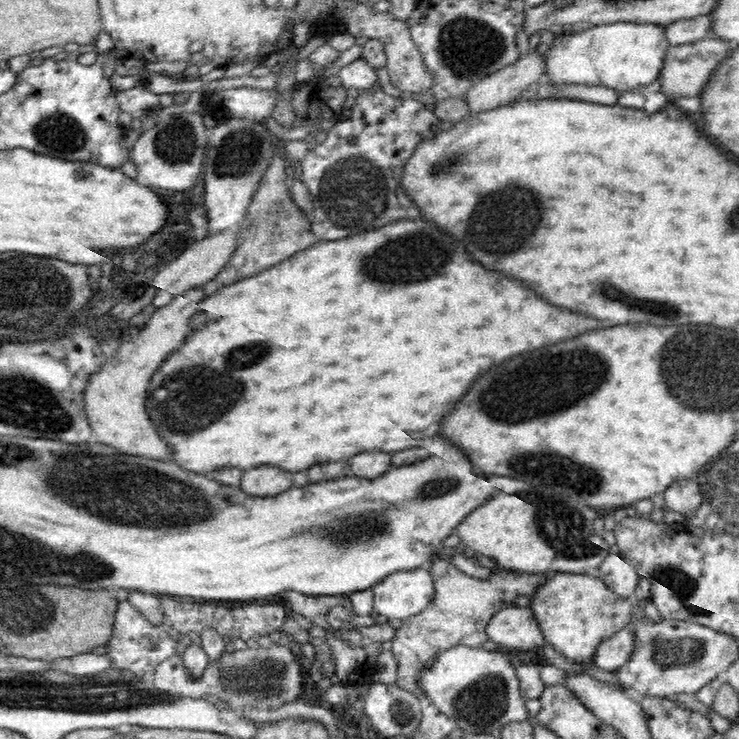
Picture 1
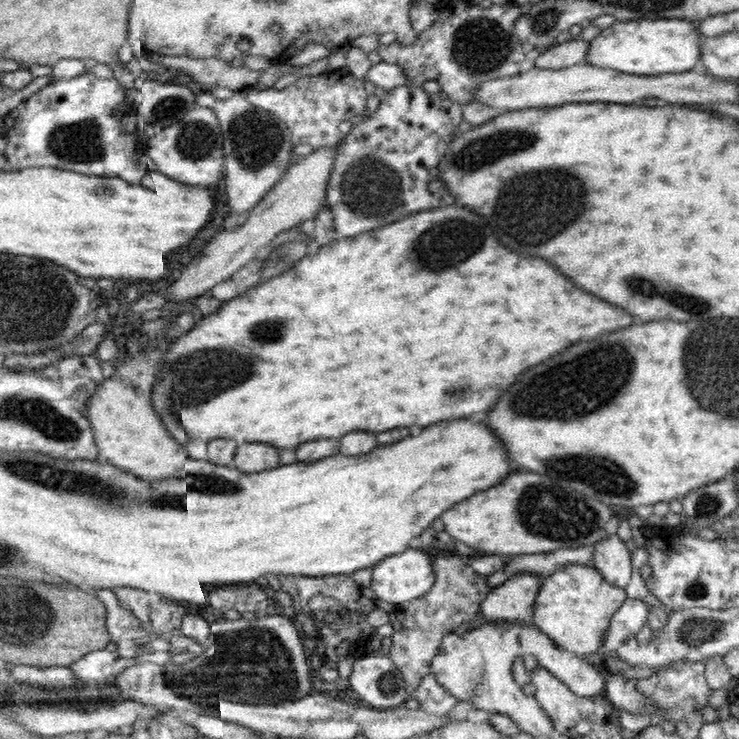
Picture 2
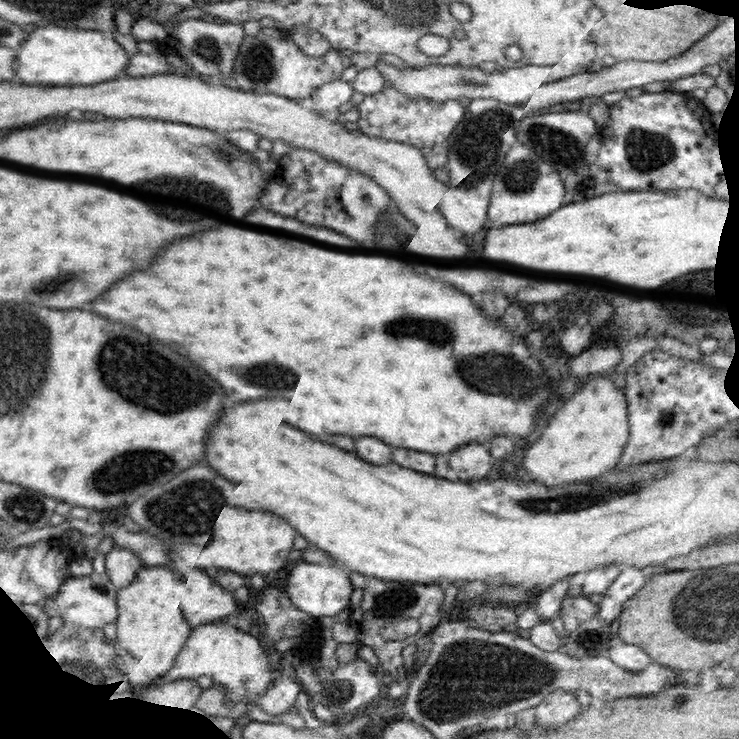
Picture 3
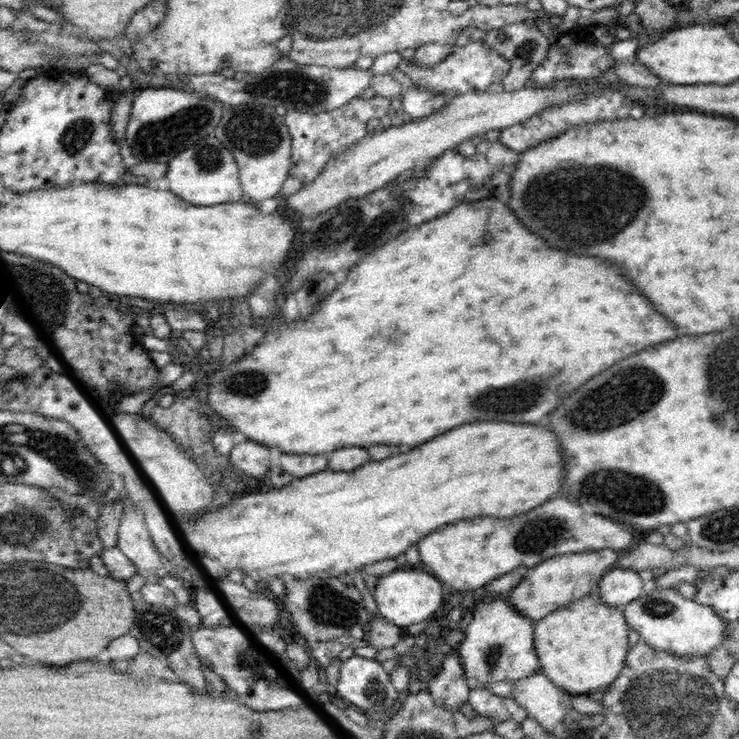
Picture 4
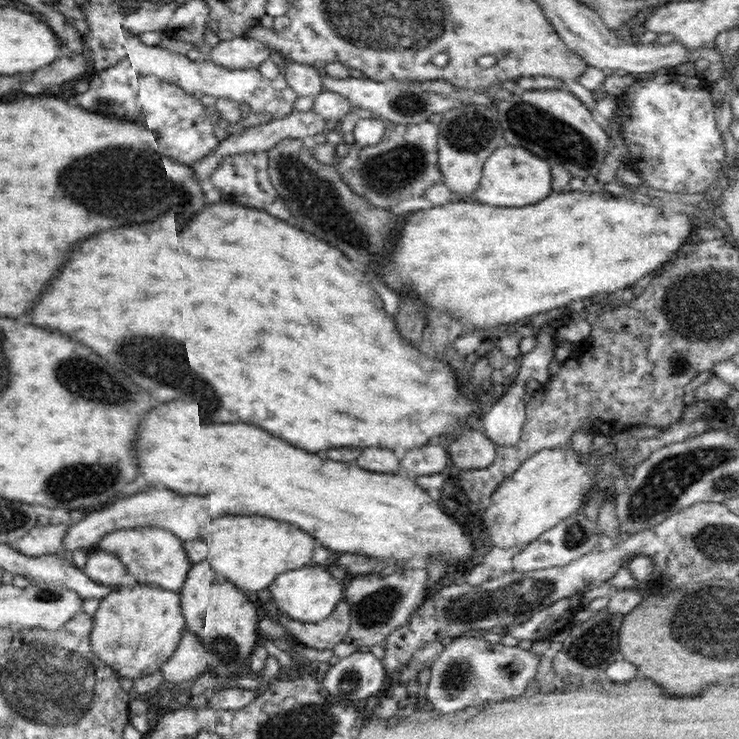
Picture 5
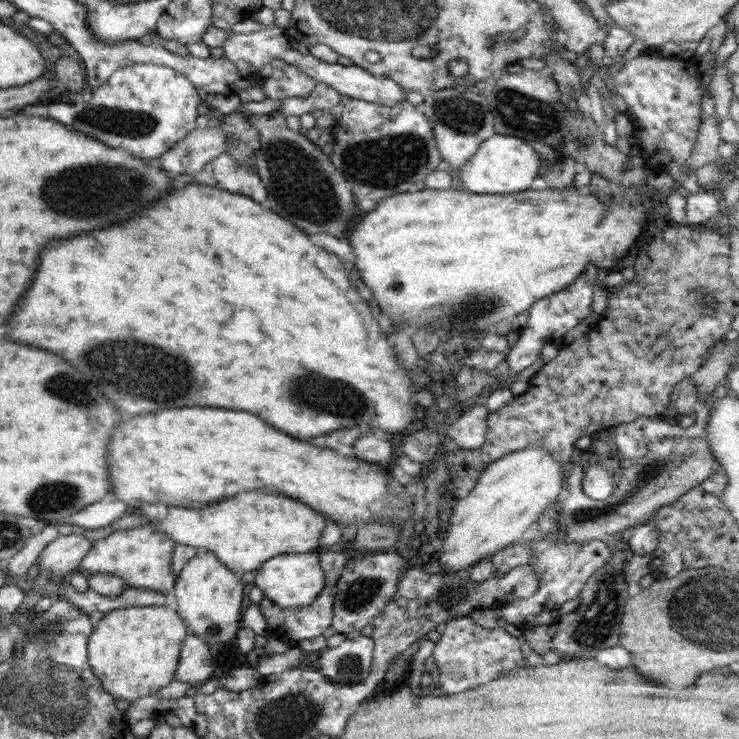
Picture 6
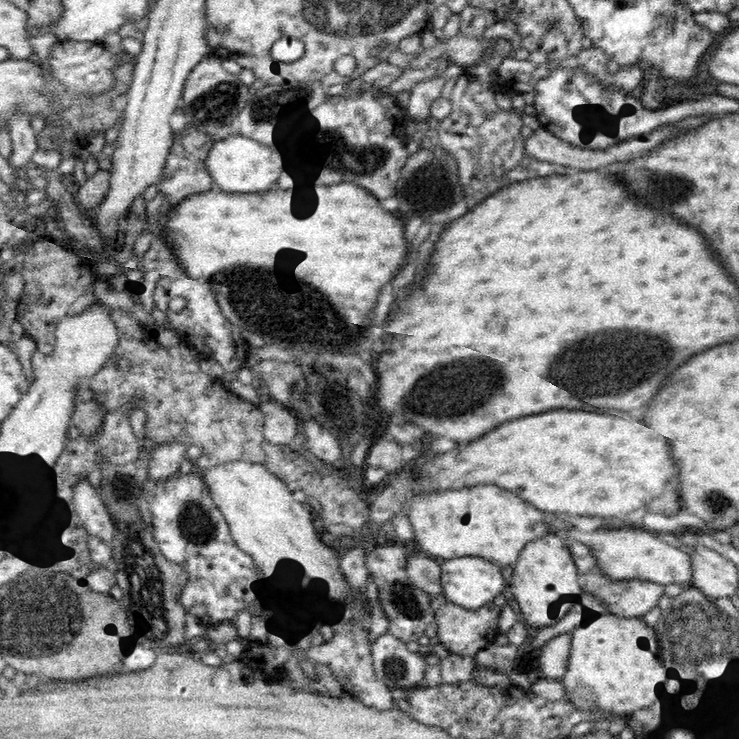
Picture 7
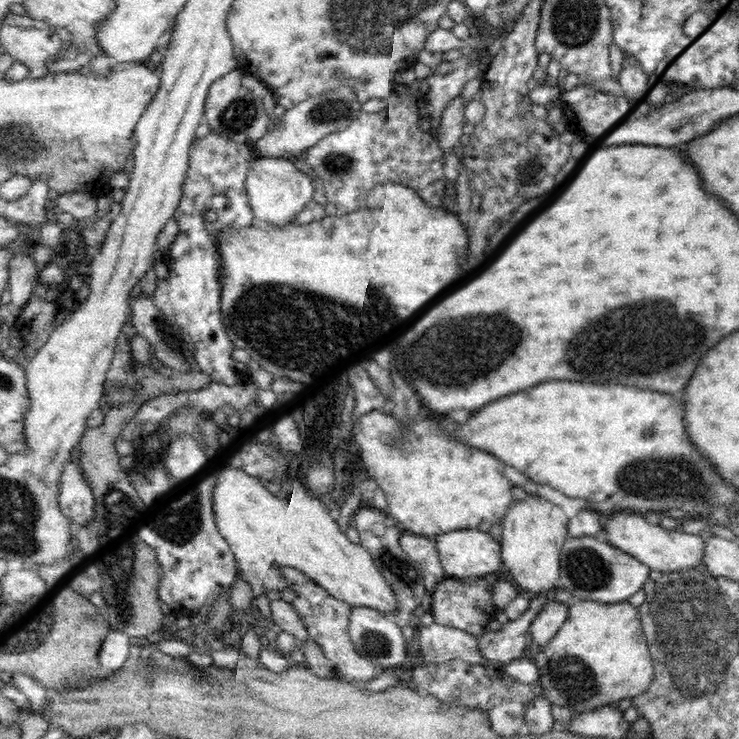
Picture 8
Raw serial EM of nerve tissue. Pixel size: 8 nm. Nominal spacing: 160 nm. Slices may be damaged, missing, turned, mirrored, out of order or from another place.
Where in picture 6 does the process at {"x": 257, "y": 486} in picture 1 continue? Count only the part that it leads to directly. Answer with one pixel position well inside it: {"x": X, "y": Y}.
{"x": 468, "y": 432}

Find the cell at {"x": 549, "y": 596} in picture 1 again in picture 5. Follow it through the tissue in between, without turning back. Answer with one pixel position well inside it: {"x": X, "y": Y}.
{"x": 138, "y": 626}

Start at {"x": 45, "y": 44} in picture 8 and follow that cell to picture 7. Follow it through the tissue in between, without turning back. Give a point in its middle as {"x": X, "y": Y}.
{"x": 8, "y": 22}

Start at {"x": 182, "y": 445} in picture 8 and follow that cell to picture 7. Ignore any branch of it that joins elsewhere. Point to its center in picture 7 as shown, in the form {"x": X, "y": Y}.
{"x": 167, "y": 457}

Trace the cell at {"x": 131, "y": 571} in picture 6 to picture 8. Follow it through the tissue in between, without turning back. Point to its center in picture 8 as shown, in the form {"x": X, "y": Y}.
{"x": 665, "y": 550}

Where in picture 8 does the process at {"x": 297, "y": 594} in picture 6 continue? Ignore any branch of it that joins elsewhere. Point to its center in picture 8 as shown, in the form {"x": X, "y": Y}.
{"x": 465, "y": 556}

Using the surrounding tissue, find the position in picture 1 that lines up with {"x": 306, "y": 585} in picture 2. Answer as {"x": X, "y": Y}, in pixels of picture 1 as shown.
{"x": 320, "y": 601}

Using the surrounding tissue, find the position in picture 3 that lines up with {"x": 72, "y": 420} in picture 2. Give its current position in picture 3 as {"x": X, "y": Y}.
{"x": 664, "y": 404}

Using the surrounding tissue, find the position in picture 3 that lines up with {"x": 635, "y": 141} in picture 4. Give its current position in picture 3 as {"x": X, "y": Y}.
{"x": 103, "y": 146}

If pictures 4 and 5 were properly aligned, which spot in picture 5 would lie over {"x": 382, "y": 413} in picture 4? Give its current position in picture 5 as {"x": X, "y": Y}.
{"x": 345, "y": 416}

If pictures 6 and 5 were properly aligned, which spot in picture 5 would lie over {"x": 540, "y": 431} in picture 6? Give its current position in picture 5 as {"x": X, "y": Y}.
{"x": 542, "y": 443}

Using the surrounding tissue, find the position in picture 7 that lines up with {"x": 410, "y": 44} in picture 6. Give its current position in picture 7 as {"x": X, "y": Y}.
{"x": 317, "y": 40}

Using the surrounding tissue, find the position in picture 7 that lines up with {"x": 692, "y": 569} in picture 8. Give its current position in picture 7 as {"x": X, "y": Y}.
{"x": 703, "y": 589}

